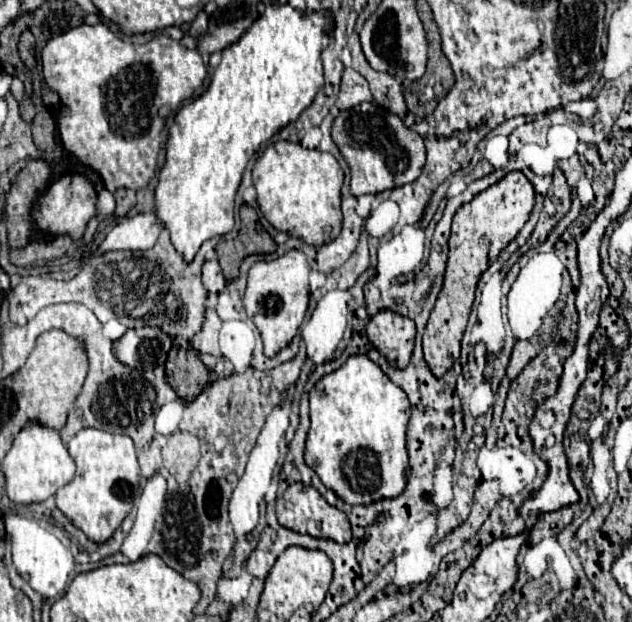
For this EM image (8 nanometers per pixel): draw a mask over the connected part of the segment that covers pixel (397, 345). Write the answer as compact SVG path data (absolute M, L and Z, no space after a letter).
M389 309L379 311L367 323L367 337L393 367L405 369L409 365L415 341L415 323L409 317Z

